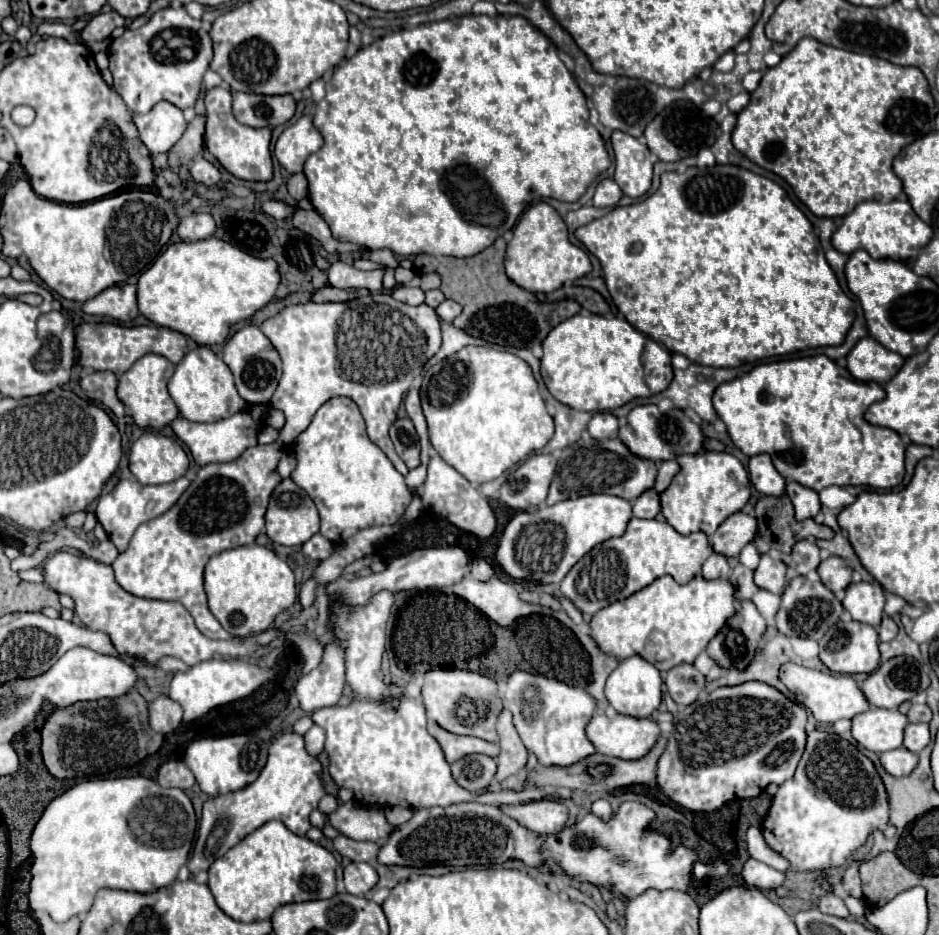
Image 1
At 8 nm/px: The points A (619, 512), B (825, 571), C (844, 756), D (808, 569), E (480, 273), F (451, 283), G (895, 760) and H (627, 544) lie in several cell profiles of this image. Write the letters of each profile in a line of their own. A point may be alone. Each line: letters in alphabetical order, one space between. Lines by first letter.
A
B
C
D
E F
G
H

